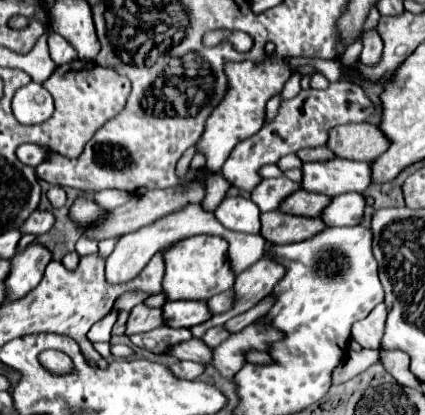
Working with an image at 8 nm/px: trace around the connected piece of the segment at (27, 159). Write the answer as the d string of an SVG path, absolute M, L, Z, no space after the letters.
M24 144L24 146L20 146L16 150L16 156L18 156L18 160L22 164L36 168L46 158L46 150L40 148L40 146L36 146L36 144Z

